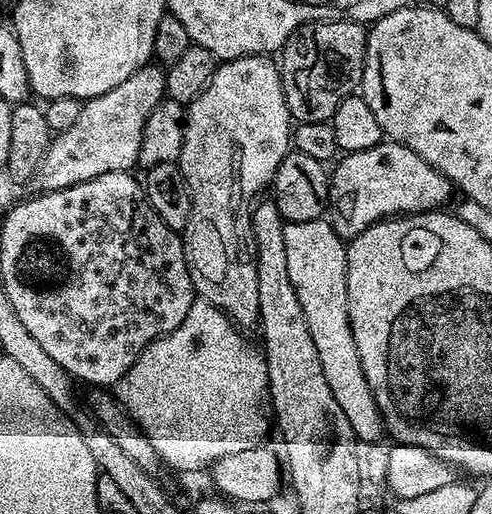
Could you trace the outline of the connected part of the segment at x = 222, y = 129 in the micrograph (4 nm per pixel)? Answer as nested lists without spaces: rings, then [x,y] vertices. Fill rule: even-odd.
[[[248,55],[218,62],[207,85],[188,103],[185,111],[179,166],[193,204],[181,244],[194,292],[208,303],[214,303],[241,329],[256,328],[259,323],[257,246],[251,208],[258,198],[256,195],[272,184],[280,162],[290,151],[291,116],[281,84],[280,66],[268,55]]]

